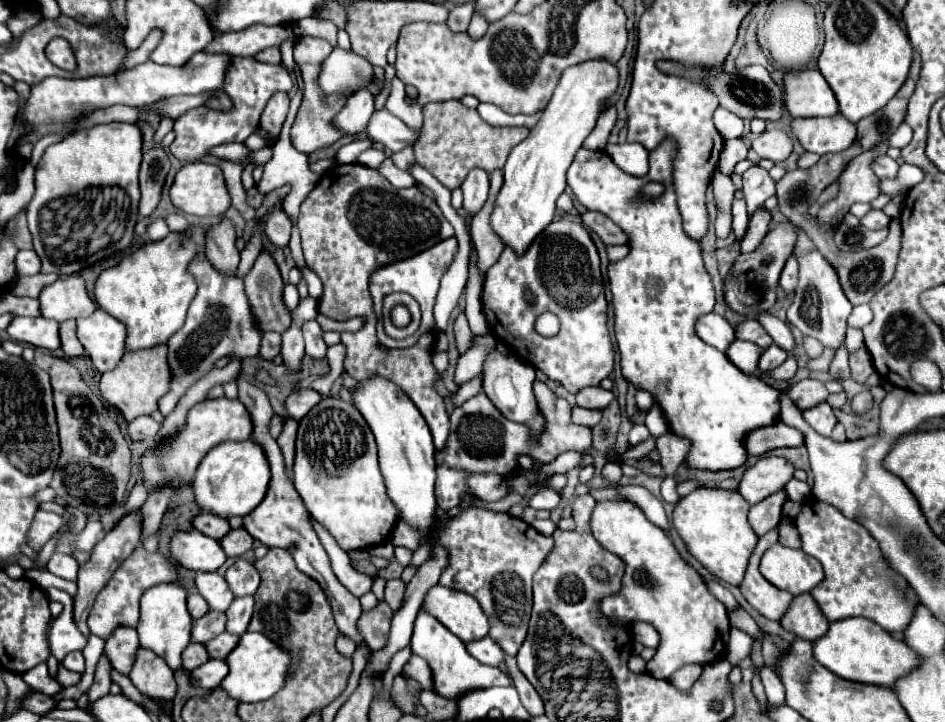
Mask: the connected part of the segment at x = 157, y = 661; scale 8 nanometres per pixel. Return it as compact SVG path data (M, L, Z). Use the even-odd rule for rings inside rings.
M137 649L133 669L129 673L133 685L149 699L171 701L175 697L175 679L171 667L151 649Z

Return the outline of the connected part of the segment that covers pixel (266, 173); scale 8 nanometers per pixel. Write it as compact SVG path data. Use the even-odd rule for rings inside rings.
M298 88L298 90L290 99L290 109L287 118L282 126L280 137L278 141L275 143L275 145L272 147L273 159L271 159L271 161L269 161L267 165L264 165L262 179L260 180L260 182L256 184L258 190L263 195L270 193L271 191L273 191L278 187L281 187L282 184L284 185L285 183L286 184L288 183L291 185L291 192L289 193L289 195L287 195L287 199L285 199L283 203L283 209L290 216L293 223L291 238L288 247L291 250L296 266L298 267L298 269L300 269L301 280L297 285L297 288L301 299L303 297L308 296L308 288L302 273L302 269L304 268L306 263L301 248L300 233L297 227L297 217L299 215L299 208L301 205L301 201L303 201L303 197L305 197L305 195L307 195L307 193L309 193L309 191L311 191L311 189L315 187L315 183L319 181L319 175L317 175L317 173L313 173L313 171L309 169L309 163L307 163L307 155L295 149L293 143L291 143L291 139L289 135L291 130L291 125L295 120L302 98L303 98L303 92ZM293 197L297 197L297 199L293 199Z

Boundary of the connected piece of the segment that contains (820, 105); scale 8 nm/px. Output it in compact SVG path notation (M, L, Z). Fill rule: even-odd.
M793 69L783 77L785 107L791 117L829 117L839 111L835 95L817 69Z

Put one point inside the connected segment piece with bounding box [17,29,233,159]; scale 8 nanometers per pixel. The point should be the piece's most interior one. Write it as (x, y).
(54, 102)

